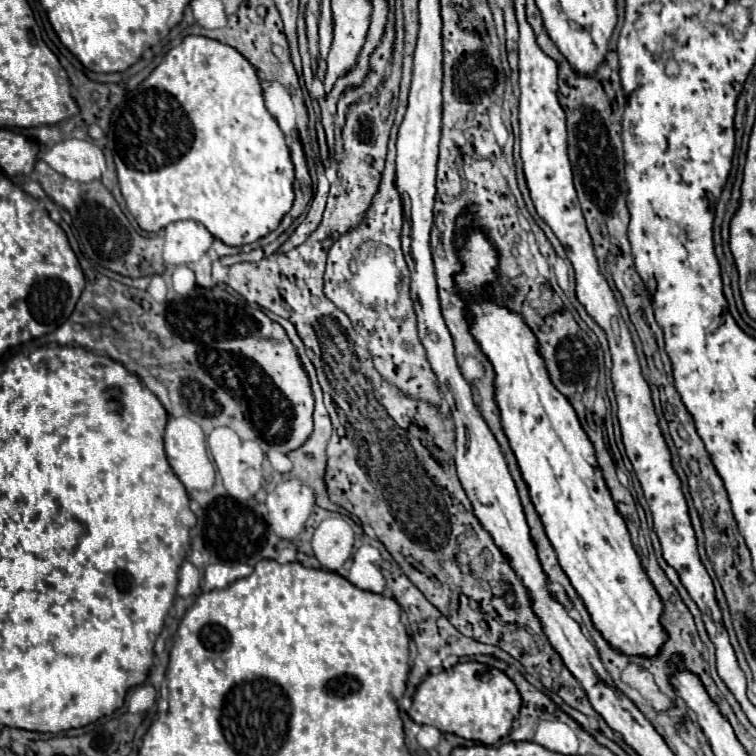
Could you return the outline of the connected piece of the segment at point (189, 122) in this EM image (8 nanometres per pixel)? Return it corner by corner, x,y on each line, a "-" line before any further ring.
187,36
187,38
183,38
183,42
179,46
169,50
165,54
163,62
151,72
151,76
139,84
139,88
133,92
131,98
125,100
125,110
113,112
111,130
109,130
107,138
109,138
109,148
115,156
119,188
125,198
127,210
133,214
133,218
145,232
157,232
177,220
195,220
195,222
201,222
215,238
219,238
221,242
227,242
227,246
243,246
243,244
251,244
251,242
267,236
269,232
273,232
279,226
279,222
283,220
283,216
291,210
293,162
289,156
289,148
285,144
285,136
283,136
277,120
265,108
263,88
261,88
261,82
259,82
257,72
251,66
251,62
245,56
241,56
235,48
231,48
219,40
211,40
205,36

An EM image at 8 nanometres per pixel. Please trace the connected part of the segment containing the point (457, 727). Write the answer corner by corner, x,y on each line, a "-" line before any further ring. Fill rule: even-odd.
459,662
451,670
429,676
419,684
409,716
417,724
431,724
441,732
451,732
481,744
495,744
511,732
519,708
521,698
517,686
501,670
479,662
-
479,672
489,672
489,680
481,680

